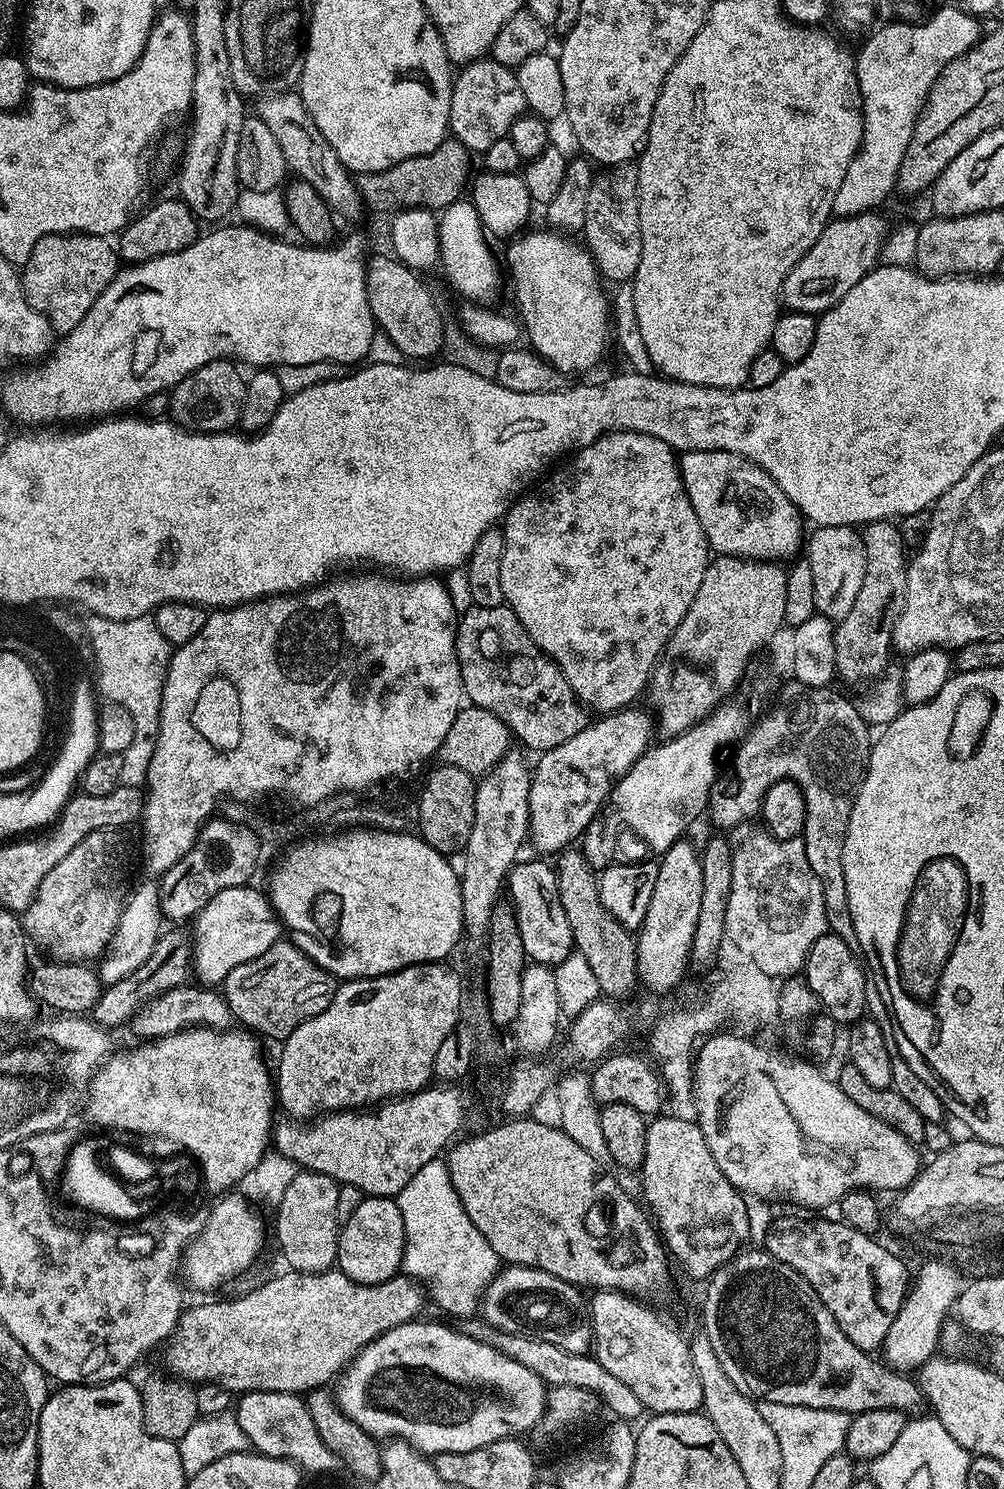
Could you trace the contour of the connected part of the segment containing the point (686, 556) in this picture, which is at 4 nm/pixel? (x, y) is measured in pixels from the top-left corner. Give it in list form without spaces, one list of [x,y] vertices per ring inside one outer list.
[[[607,432],[590,446],[581,448],[569,460],[572,460],[569,464],[561,463],[555,470],[549,471],[505,512],[502,521],[506,542],[506,550],[502,554],[502,594],[504,604],[514,610],[526,634],[530,634],[533,642],[560,667],[566,682],[585,709],[592,711],[593,708],[596,714],[619,712],[621,708],[635,705],[639,701],[636,699],[639,696],[641,699],[647,689],[652,671],[664,655],[664,647],[670,642],[674,630],[678,630],[678,622],[686,618],[686,610],[690,610],[690,602],[694,602],[698,586],[702,586],[702,574],[706,574],[710,563],[710,549],[702,522],[698,522],[698,514],[694,514],[694,506],[684,489],[677,453],[669,444],[662,442],[662,438],[641,432]]]

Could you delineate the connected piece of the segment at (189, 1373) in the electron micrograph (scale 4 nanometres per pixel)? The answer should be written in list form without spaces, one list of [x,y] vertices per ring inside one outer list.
[[[284,1270],[281,1276],[276,1276],[273,1280],[268,1280],[265,1284],[248,1292],[245,1296],[236,1296],[233,1300],[212,1300],[209,1304],[196,1304],[185,1307],[180,1313],[180,1321],[176,1324],[176,1329],[166,1341],[164,1352],[164,1364],[173,1377],[183,1381],[201,1384],[217,1384],[226,1391],[233,1394],[243,1394],[246,1392],[295,1392],[297,1394],[307,1394],[315,1388],[323,1388],[331,1385],[339,1377],[340,1373],[347,1368],[350,1361],[363,1350],[370,1342],[374,1342],[386,1330],[394,1330],[394,1326],[411,1324],[413,1320],[421,1315],[420,1311],[426,1304],[426,1296],[421,1285],[413,1280],[411,1276],[397,1274],[390,1277],[381,1284],[355,1284],[346,1273],[339,1270],[329,1270],[327,1272],[293,1272]]]

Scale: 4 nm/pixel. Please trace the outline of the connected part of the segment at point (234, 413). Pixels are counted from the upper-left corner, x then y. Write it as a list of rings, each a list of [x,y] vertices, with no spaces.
[[[215,360],[182,378],[182,382],[178,382],[170,392],[172,401],[168,411],[171,419],[189,432],[227,432],[235,429],[240,423],[246,383],[239,370],[235,363]]]

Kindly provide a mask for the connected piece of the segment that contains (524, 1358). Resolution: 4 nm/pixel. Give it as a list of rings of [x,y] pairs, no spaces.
[[[480,1318],[465,1319],[462,1330],[470,1338],[486,1342],[490,1346],[494,1346],[494,1350],[514,1358],[514,1362],[522,1362],[526,1366],[526,1370],[534,1370],[536,1374],[541,1376],[545,1385],[552,1388],[581,1388],[587,1392],[593,1392],[597,1401],[603,1407],[605,1404],[616,1415],[614,1417],[619,1418],[621,1421],[636,1422],[645,1415],[645,1406],[642,1402],[638,1402],[634,1390],[630,1390],[630,1386],[626,1386],[621,1380],[614,1378],[614,1374],[610,1374],[610,1370],[606,1370],[606,1366],[602,1366],[602,1362],[598,1362],[595,1355],[574,1354],[562,1350],[550,1342],[542,1342],[538,1338],[530,1338],[513,1332],[503,1332],[490,1327]]]

